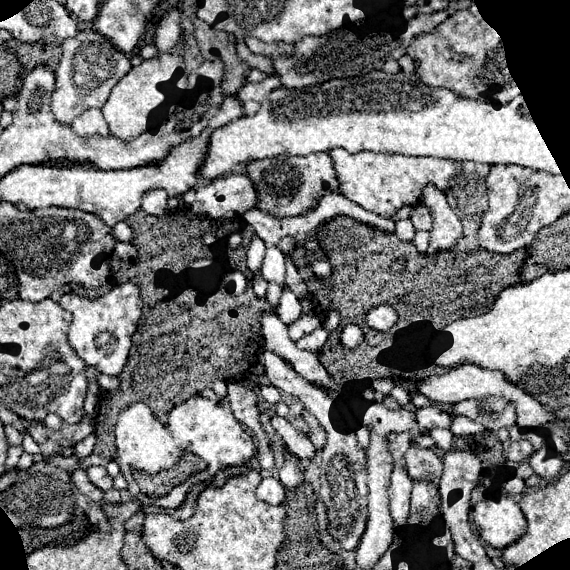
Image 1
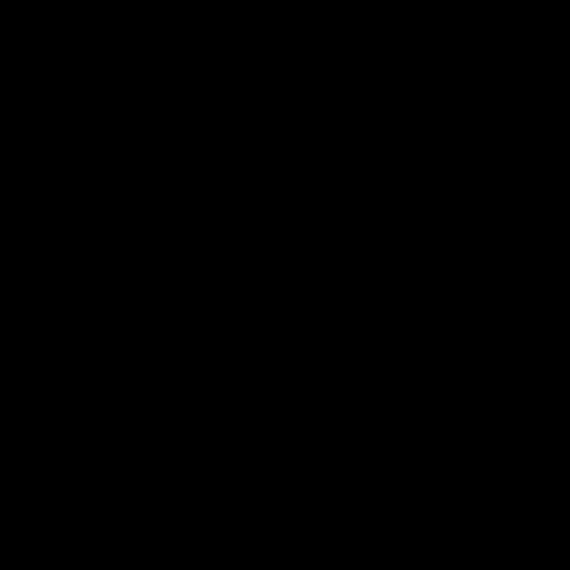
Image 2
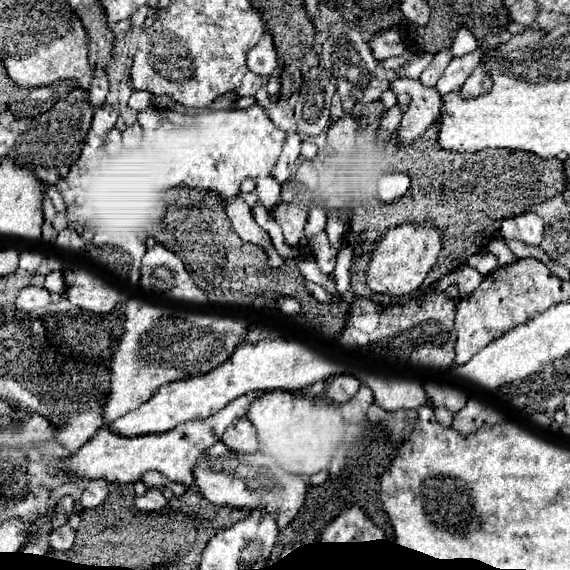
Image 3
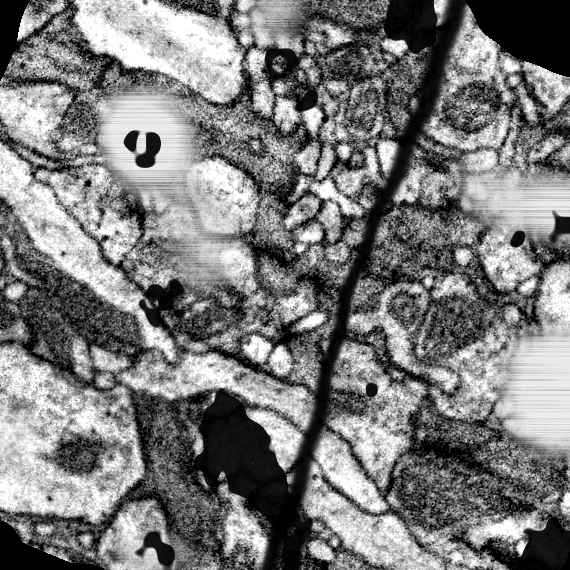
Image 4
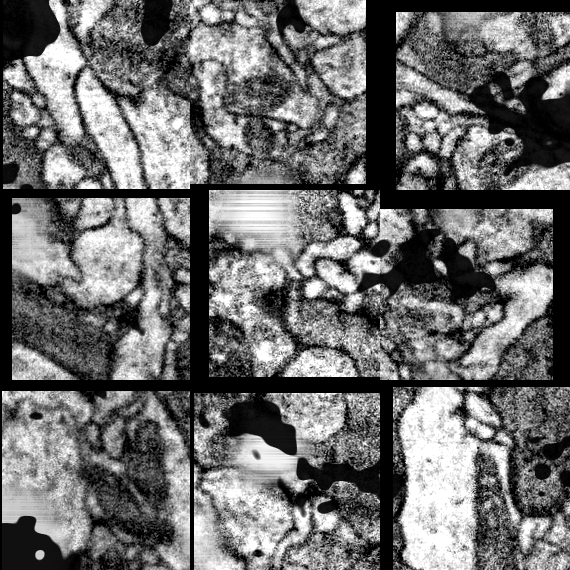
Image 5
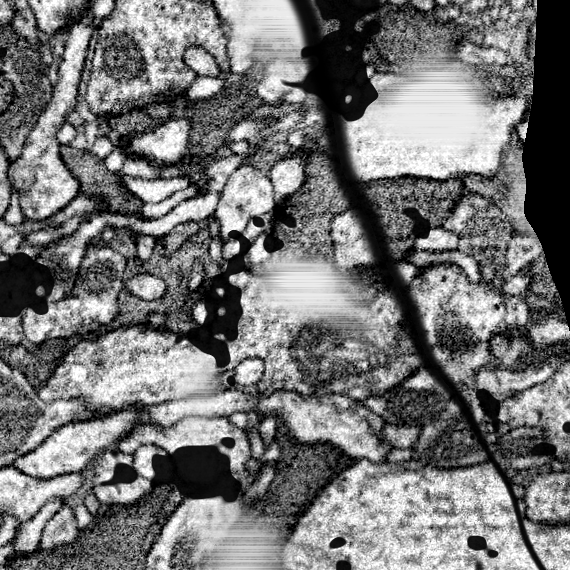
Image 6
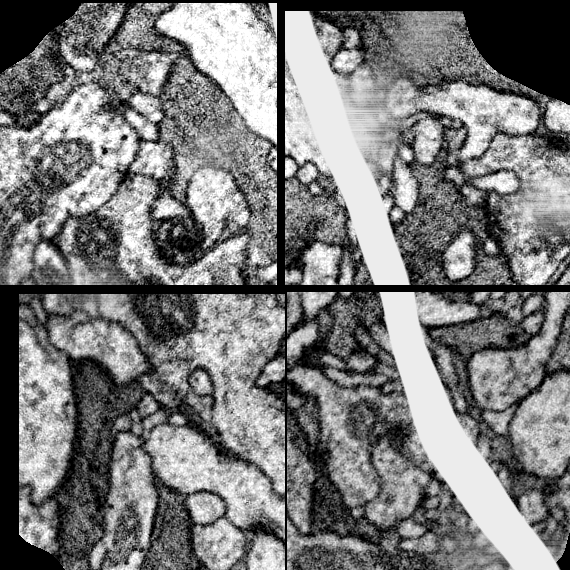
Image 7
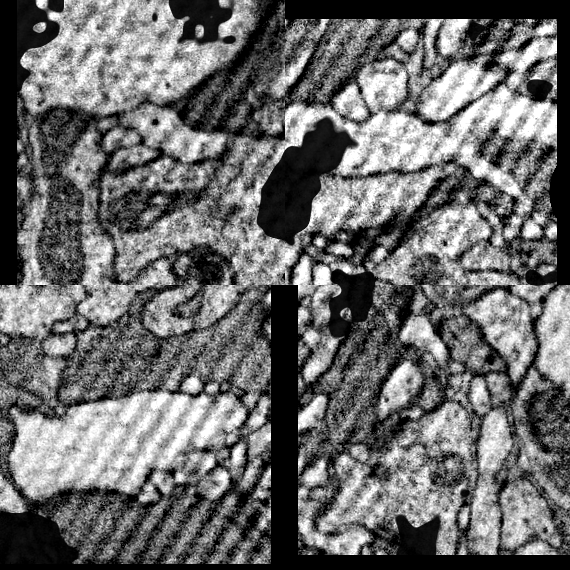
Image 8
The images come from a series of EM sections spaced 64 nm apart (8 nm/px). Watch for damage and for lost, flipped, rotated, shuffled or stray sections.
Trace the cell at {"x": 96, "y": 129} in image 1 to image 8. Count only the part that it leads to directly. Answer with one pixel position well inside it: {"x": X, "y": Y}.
{"x": 348, "y": 101}

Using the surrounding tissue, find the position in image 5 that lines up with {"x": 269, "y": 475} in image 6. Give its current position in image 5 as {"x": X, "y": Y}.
{"x": 87, "y": 318}

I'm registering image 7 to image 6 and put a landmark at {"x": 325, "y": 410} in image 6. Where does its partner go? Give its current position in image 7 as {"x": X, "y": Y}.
{"x": 124, "y": 354}

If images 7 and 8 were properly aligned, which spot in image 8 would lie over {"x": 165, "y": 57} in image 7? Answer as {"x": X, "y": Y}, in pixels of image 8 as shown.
{"x": 39, "y": 388}

